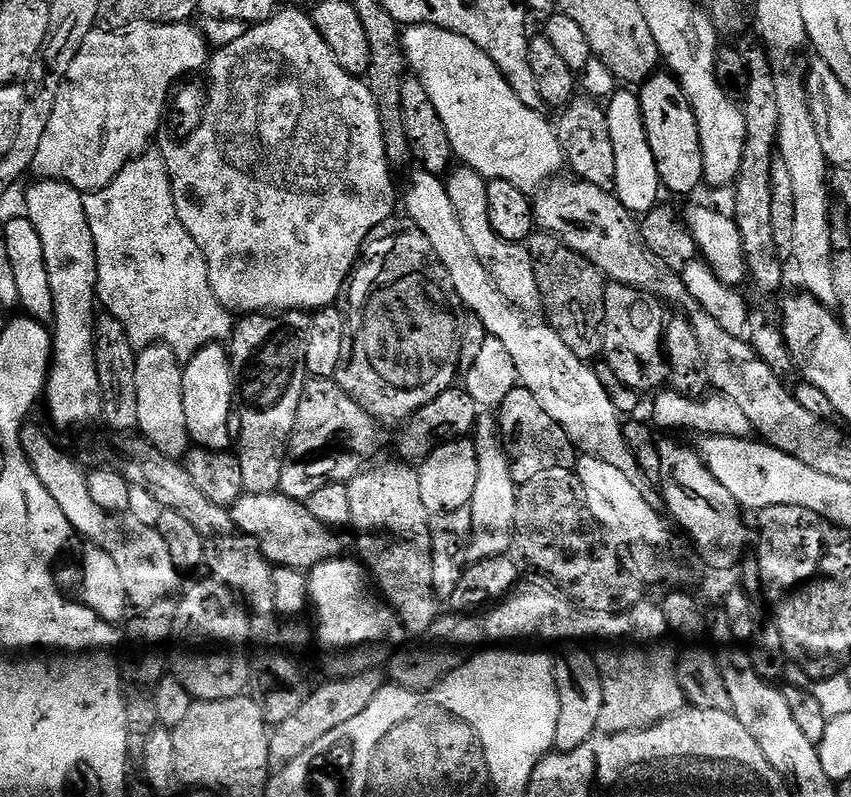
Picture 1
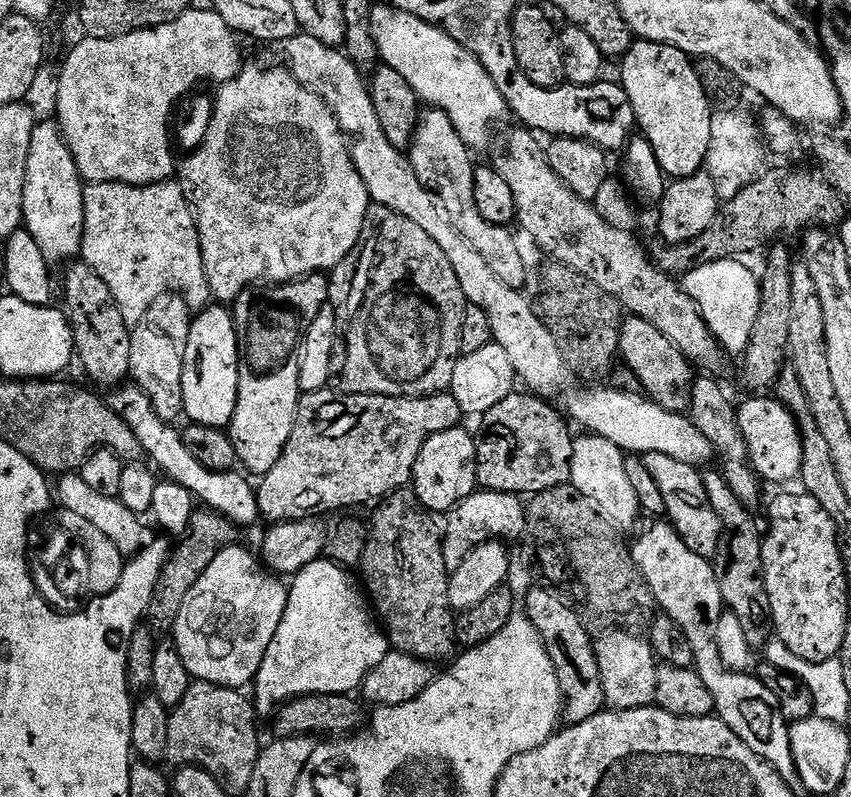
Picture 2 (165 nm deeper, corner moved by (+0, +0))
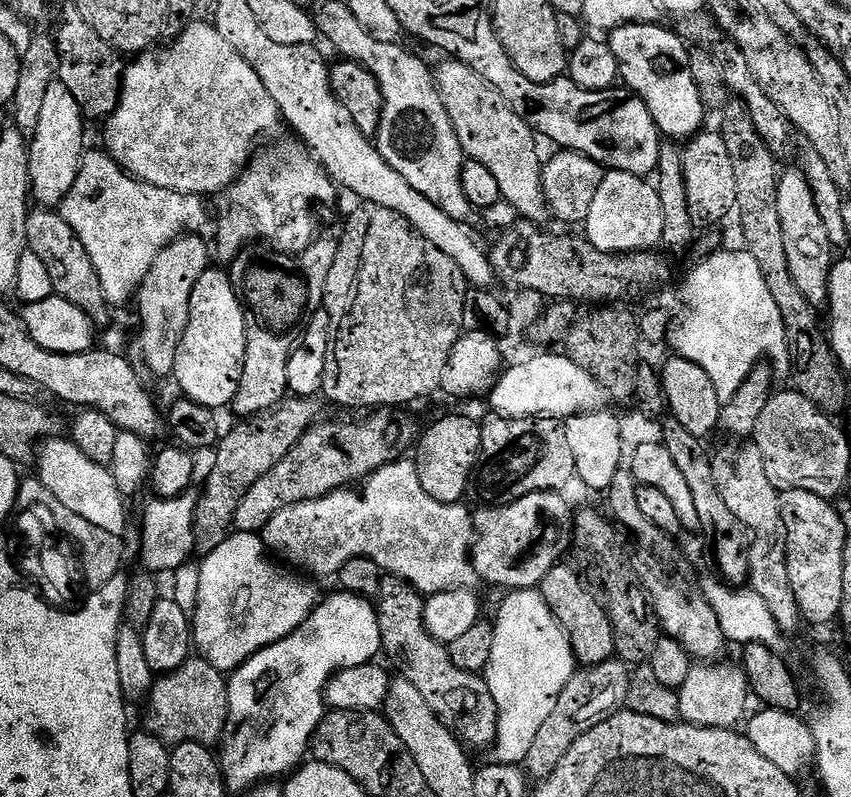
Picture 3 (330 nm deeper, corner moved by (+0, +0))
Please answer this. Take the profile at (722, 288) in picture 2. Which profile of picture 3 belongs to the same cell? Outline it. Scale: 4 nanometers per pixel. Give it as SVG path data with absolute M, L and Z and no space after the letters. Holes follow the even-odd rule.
M738 248L738 250L726 250L724 252L718 252L712 255L710 258L706 259L704 262L700 263L688 276L682 286L682 292L680 294L682 298L682 306L684 308L680 320L673 323L672 327L668 329L668 346L673 349L672 352L677 357L682 357L688 359L700 367L706 370L706 373L710 375L710 379L716 387L716 393L718 394L719 402L721 405L728 404L734 394L742 386L744 380L751 374L753 368L761 363L761 360L766 357L769 360L774 372L777 375L782 376L782 374L789 375L791 373L791 360L789 358L788 347L786 346L785 340L785 327L782 325L782 318L779 313L778 306L775 305L774 298L771 297L770 290L767 289L766 280L762 275L762 270L759 269L758 262L755 261L754 256L747 252L747 249Z

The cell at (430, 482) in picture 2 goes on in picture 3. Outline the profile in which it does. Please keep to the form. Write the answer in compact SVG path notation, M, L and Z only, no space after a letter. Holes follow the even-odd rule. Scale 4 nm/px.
M444 416L441 420L436 420L424 433L419 433L418 442L420 438L420 445L416 448L416 456L414 455L414 463L418 470L418 482L422 482L422 490L426 490L426 494L430 494L430 498L434 498L434 502L442 502L443 504L459 504L465 498L464 495L469 495L470 485L474 480L474 473L476 471L476 465L480 458L480 424L477 421L472 421L468 416Z

